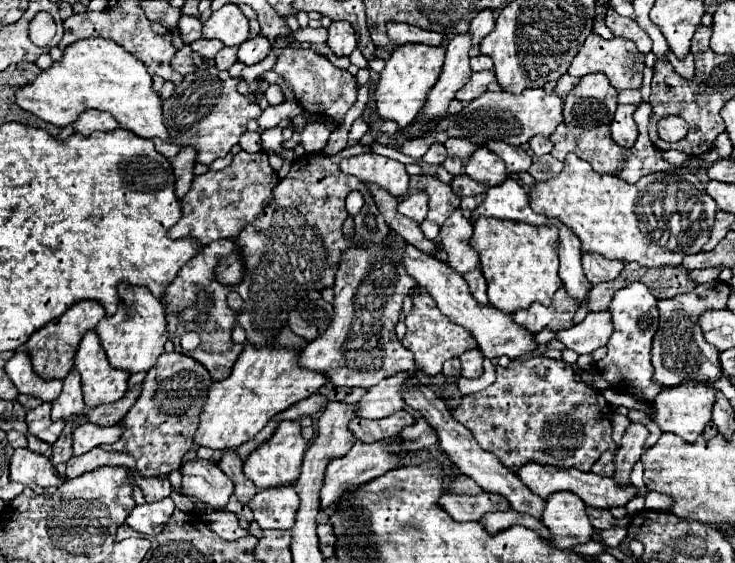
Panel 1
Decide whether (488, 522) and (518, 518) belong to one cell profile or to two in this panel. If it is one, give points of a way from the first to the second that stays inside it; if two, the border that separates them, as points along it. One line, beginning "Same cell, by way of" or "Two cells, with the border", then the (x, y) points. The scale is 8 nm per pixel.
Same cell, by way of (503, 520)

